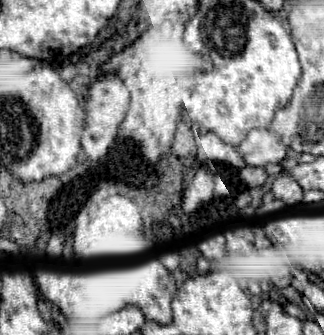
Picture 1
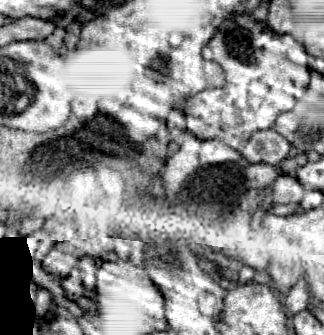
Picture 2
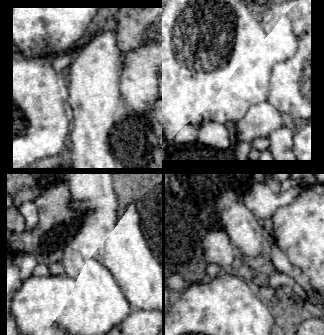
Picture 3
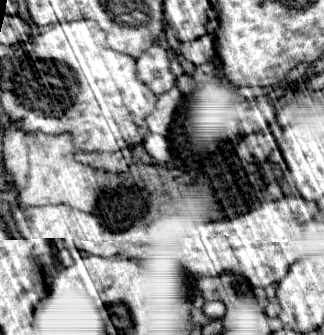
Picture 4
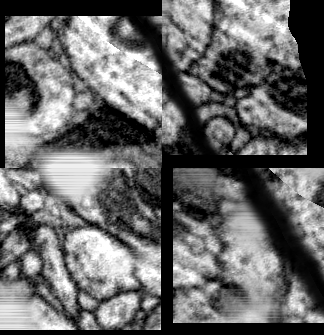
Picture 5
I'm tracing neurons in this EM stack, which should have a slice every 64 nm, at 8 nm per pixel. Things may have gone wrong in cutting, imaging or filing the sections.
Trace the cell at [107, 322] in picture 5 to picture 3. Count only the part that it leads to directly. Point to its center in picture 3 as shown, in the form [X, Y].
[141, 326]

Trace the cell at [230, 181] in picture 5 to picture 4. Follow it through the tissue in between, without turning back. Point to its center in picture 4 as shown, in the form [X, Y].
[257, 147]

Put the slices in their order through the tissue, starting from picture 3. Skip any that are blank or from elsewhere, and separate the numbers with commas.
3, 4, 1, 2, 5

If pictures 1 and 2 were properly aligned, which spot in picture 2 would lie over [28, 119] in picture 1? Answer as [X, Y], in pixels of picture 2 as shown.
[18, 85]

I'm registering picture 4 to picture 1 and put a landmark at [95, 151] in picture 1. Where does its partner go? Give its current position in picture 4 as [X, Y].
[141, 246]

